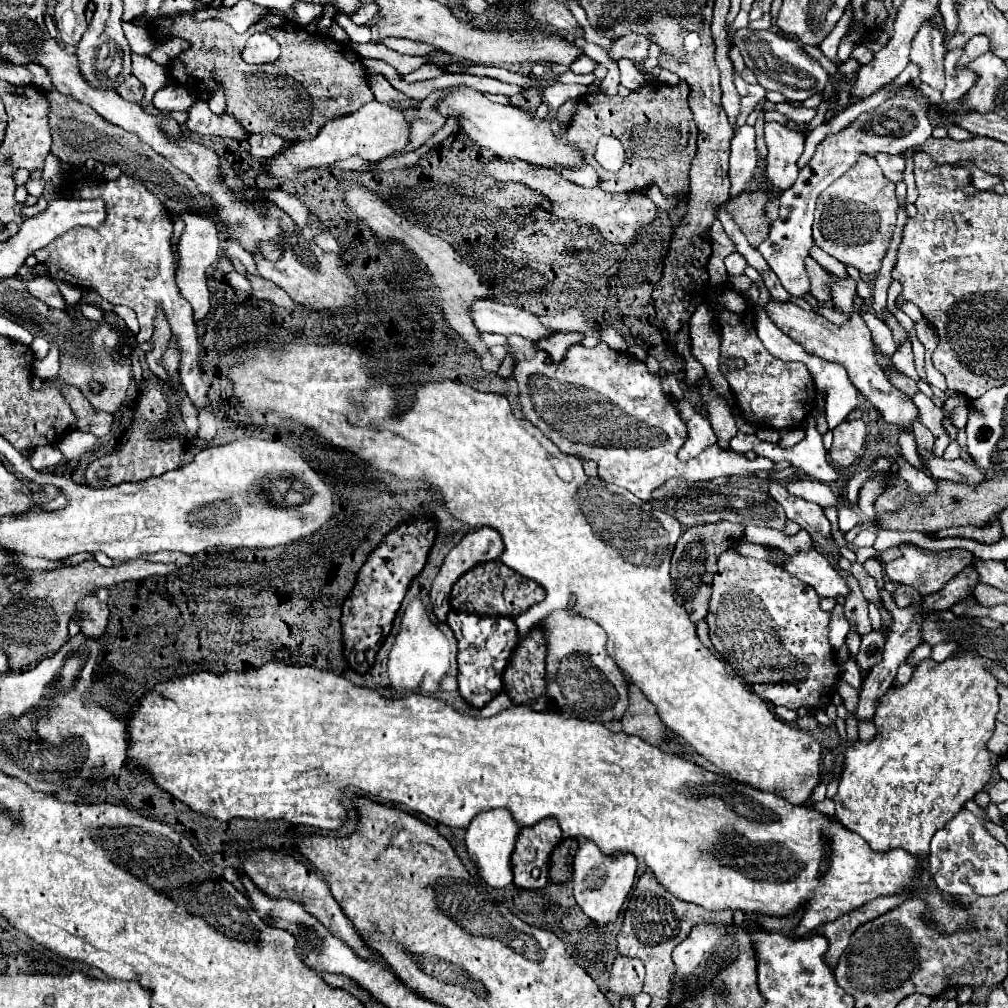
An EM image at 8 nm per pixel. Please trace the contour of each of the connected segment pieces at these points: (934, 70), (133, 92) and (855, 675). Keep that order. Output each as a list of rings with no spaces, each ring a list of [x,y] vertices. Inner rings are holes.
[[[929,23],[919,29],[915,43],[911,47],[911,63],[919,65],[921,73],[919,79],[933,87],[935,91],[945,89],[945,49],[943,49],[943,37],[935,33],[935,29],[929,27]]]
[[[129,75],[123,83],[117,85],[117,93],[127,101],[141,101],[143,99],[143,85],[135,75]]]
[[[847,661],[840,665],[840,677],[850,683],[851,686],[859,688],[861,686],[861,675],[859,667],[855,661]]]

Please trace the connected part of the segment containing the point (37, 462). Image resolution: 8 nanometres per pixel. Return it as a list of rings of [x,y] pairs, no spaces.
[[[39,446],[31,455],[31,465],[33,465],[33,469],[45,469],[45,467],[55,467],[61,459],[63,459],[63,453],[57,446]]]

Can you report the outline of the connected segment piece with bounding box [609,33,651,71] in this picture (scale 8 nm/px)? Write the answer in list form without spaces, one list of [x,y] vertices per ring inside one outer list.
[[[631,33],[631,35],[625,35],[625,37],[617,39],[617,41],[613,41],[613,49],[611,49],[611,55],[609,57],[615,59],[615,61],[625,57],[625,59],[633,61],[639,71],[643,71],[641,63],[649,55],[649,45],[651,45],[649,39]]]

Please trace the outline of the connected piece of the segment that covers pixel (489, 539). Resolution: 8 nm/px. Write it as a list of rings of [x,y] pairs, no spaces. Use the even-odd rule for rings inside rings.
[[[481,527],[481,529],[475,529],[471,533],[467,533],[461,543],[457,543],[445,557],[435,581],[433,581],[433,587],[431,587],[431,603],[433,603],[433,611],[437,615],[439,621],[445,621],[447,619],[447,613],[451,611],[451,603],[449,603],[449,595],[451,595],[451,589],[453,585],[457,583],[457,579],[461,575],[465,575],[469,569],[473,569],[475,565],[481,565],[481,563],[487,563],[487,561],[493,561],[493,559],[499,559],[501,553],[503,553],[503,541],[501,541],[501,535],[493,529],[493,527]]]

